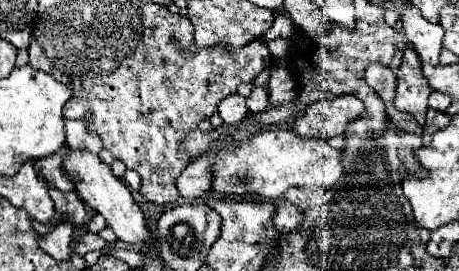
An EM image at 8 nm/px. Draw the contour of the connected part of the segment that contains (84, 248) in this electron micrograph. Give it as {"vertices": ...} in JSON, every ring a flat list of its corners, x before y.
{"vertices":[[86,233,86,235,82,235,72,247,74,247,74,251,76,251,78,255,86,255,86,253,90,253,90,251,98,251,98,249,104,251,104,249,110,247,110,243,104,241,100,235]]}

